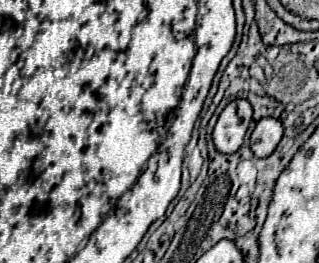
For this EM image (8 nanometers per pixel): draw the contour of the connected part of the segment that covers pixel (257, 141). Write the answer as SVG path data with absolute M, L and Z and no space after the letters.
M262 118L250 136L250 148L252 148L254 156L258 156L258 158L270 156L276 150L278 142L282 138L282 132L284 132L284 128L282 128L280 120Z

